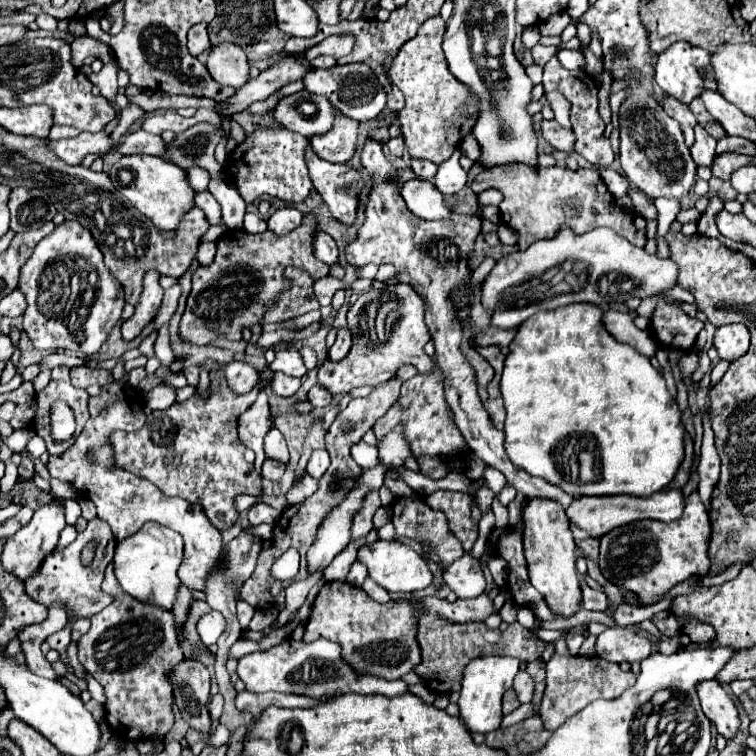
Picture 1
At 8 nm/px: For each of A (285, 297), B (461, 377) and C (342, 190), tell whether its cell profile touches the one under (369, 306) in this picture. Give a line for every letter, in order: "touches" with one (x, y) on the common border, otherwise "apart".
A: apart
B: touches (423, 316)
C: apart

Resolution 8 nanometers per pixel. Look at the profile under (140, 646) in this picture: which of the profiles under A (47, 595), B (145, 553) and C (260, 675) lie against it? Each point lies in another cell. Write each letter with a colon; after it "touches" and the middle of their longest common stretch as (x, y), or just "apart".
A: touches (105, 592)
B: touches (133, 595)
C: apart

